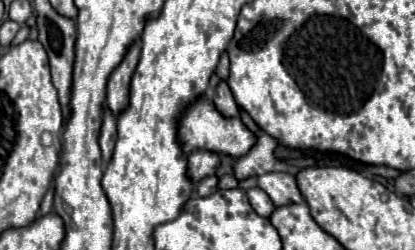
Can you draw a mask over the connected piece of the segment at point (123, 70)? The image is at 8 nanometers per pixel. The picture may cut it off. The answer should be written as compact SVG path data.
M134 42L128 48L122 64L112 72L108 80L106 104L110 104L110 112L114 112L114 116L118 116L122 108L126 108L126 96L130 96L130 76L138 66L138 48L140 48L140 42Z

